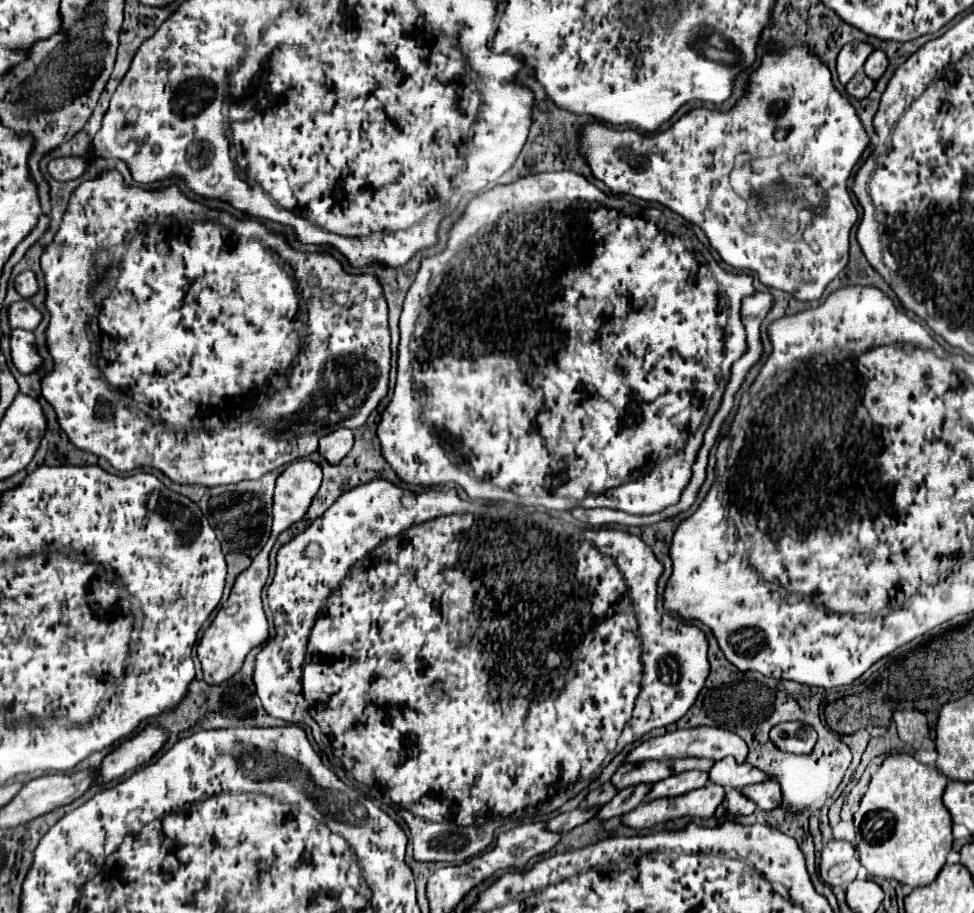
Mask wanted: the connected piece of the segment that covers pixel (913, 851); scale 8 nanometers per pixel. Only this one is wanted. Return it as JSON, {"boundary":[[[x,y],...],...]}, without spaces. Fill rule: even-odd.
{"boundary":[[[892,754],[882,762],[878,772],[872,776],[858,812],[854,814],[860,862],[870,876],[890,876],[912,888],[926,886],[938,876],[938,872],[946,864],[946,854],[952,850],[952,818],[942,804],[946,782],[946,776],[936,766],[926,766],[910,754]]]}

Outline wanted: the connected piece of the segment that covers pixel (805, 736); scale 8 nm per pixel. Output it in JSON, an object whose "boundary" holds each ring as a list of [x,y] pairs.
{"boundary":[[[782,722],[770,730],[774,744],[792,754],[810,754],[816,744],[816,730],[804,722]]]}

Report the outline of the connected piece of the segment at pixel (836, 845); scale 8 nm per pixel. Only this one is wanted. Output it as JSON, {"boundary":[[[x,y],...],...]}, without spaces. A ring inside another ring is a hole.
{"boundary":[[[830,840],[820,858],[820,876],[828,886],[840,886],[856,878],[860,862],[856,860],[854,846],[846,840]]]}

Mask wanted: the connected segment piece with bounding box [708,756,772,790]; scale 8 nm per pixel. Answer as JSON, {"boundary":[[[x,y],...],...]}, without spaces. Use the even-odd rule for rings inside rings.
{"boundary":[[[726,756],[724,760],[716,762],[708,772],[708,776],[710,776],[710,782],[720,784],[724,788],[736,788],[736,790],[742,790],[744,786],[750,786],[750,784],[772,780],[772,776],[766,776],[766,772],[750,764],[736,764],[732,756]]]}

